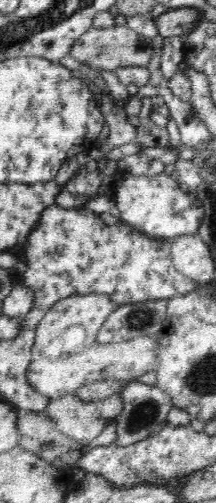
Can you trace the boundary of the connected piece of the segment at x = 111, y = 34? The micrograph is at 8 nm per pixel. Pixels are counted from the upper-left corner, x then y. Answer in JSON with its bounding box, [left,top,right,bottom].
[70,24,154,74]

